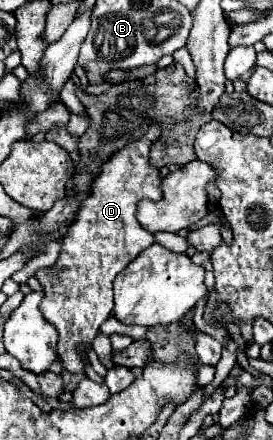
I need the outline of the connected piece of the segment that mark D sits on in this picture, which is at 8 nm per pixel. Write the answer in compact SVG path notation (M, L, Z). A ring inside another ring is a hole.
M151 125L145 137L117 151L117 155L101 167L101 175L93 183L89 199L81 205L77 219L63 237L63 251L55 269L65 271L55 279L49 279L49 269L39 269L35 273L45 287L41 313L59 333L55 349L63 369L69 373L85 373L89 365L87 349L93 347L95 337L101 333L101 325L113 315L115 277L155 241L155 235L141 227L135 211L139 199L159 201L163 197L161 175L149 165L149 147L157 137L159 127Z

